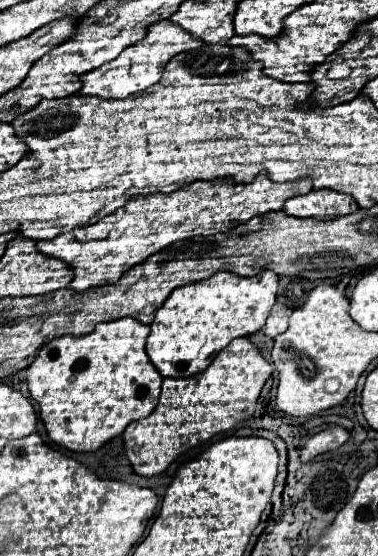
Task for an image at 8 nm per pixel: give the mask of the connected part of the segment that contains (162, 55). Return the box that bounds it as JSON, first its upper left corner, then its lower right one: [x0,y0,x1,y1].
[77,20,203,98]

